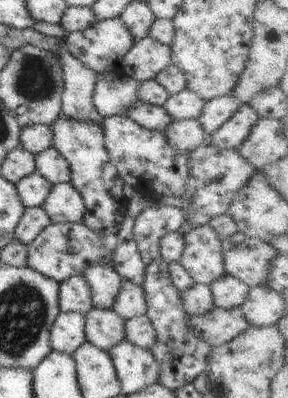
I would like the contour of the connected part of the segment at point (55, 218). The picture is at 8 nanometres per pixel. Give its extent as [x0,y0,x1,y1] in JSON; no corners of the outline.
[40,182,86,223]

